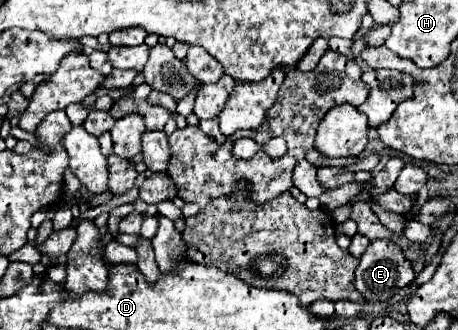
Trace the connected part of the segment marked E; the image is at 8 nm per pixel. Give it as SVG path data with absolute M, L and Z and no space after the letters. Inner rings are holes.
M390 240L370 242L366 252L360 256L356 268L356 290L364 296L366 302L388 302L400 288L408 286L414 280L412 264L400 254L400 248Z

